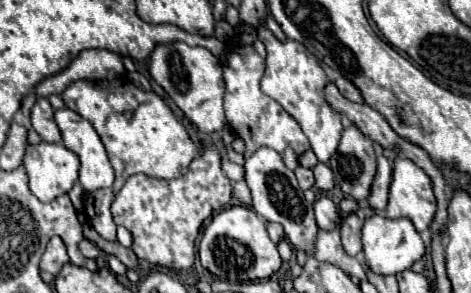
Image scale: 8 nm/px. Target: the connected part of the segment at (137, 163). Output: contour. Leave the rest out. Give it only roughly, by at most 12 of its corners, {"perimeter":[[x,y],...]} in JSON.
{"perimeter":[[130,81],[62,93],[100,135],[116,181],[84,195],[116,241],[110,203],[136,173],[180,177],[198,157],[170,107]]}

